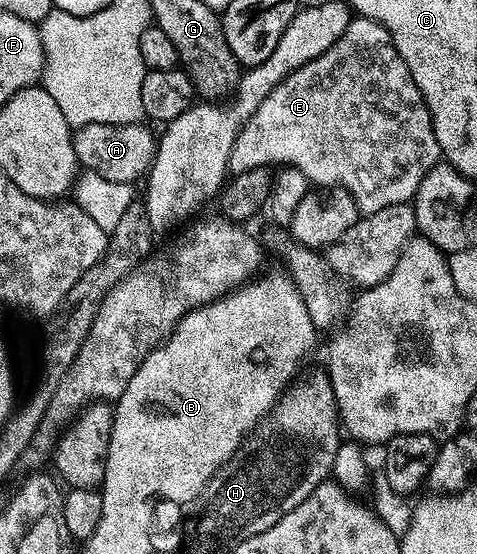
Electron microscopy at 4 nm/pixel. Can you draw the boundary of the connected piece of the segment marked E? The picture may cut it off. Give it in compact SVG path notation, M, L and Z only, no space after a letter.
M353 17L347 25L346 32L322 56L315 57L309 64L295 69L281 84L272 89L271 93L267 94L263 103L259 105L259 109L256 109L254 115L247 121L235 139L234 148L230 153L228 170L240 173L254 171L257 167L269 169L274 165L288 165L302 171L308 177L310 184L316 185L318 188L346 191L355 201L358 212L361 215L370 215L379 213L379 209L387 209L387 205L410 202L416 196L423 177L427 177L431 168L442 162L442 159L439 141L433 128L433 117L425 104L423 93L419 93L419 85L415 85L415 77L411 77L411 69L407 69L403 57L399 57L399 49L395 49L389 36L389 30L374 19Z

